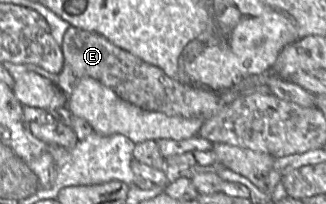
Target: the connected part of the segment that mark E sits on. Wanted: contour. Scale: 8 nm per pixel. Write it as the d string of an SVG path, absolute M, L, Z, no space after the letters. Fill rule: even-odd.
M70 26L60 47L64 65L58 73L56 85L68 99L80 78L92 77L114 90L123 100L141 109L162 112L168 116L201 117L207 120L226 105L218 95L169 77L161 68L116 46L97 32Z

